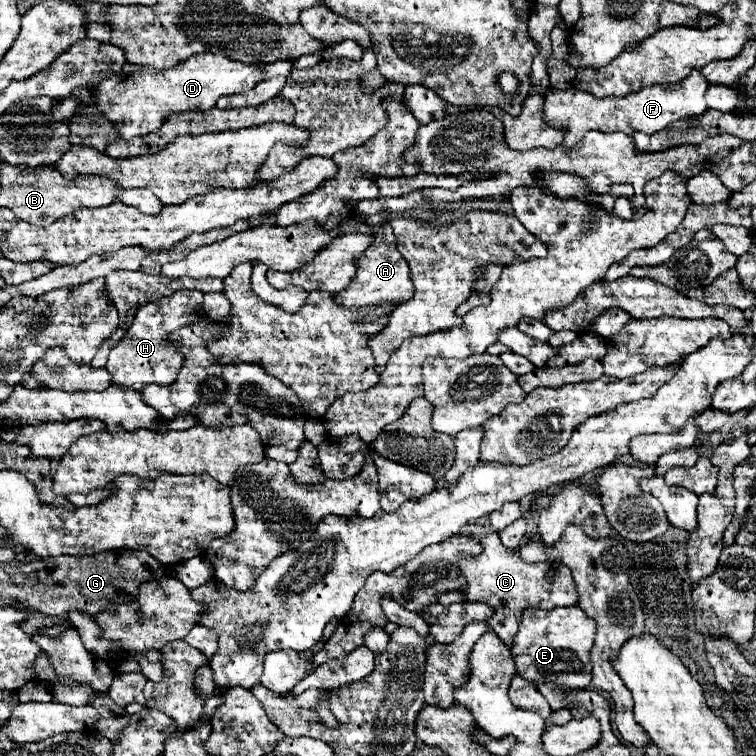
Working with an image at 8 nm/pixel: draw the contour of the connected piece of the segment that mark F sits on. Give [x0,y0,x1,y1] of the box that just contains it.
[544,68,708,146]

